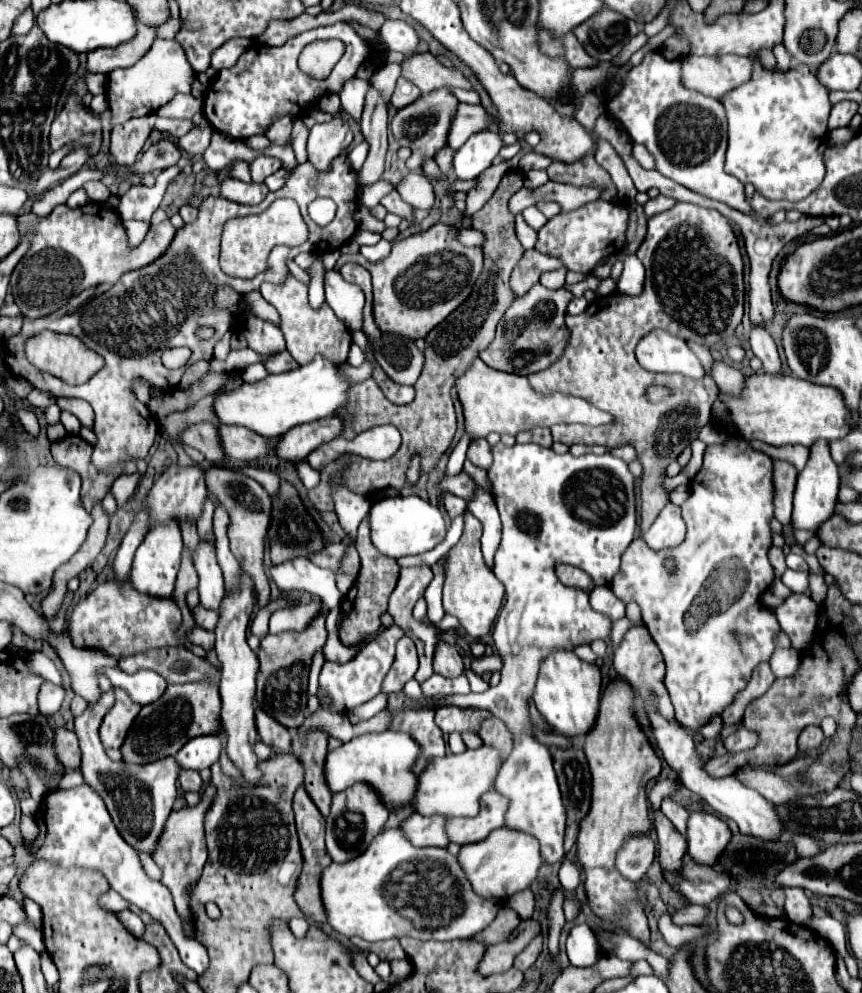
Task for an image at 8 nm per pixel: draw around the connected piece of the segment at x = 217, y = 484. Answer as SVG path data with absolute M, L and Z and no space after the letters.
M210 468L206 470L206 486L210 494L228 510L230 514L230 526L228 526L228 538L230 538L230 550L240 558L242 566L252 574L254 586L256 586L256 596L260 606L268 604L270 596L270 586L268 586L268 576L262 566L264 558L264 542L266 542L266 528L268 528L268 518L270 518L270 494L252 478L242 476L232 470L224 468Z

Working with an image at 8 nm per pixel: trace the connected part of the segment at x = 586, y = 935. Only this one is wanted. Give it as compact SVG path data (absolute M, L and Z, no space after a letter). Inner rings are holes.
M578 924L570 930L566 940L566 952L568 952L570 964L580 968L590 968L602 958L598 938L586 924Z

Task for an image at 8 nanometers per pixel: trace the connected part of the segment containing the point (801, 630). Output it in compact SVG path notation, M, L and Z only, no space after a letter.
M790 594L780 606L774 608L774 614L782 630L790 636L796 650L804 650L804 642L812 642L812 626L816 626L816 610L820 606L804 594Z

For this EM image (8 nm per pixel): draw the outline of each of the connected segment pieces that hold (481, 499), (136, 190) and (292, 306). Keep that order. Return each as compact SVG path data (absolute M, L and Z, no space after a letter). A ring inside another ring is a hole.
M476 486L472 498L466 500L466 510L470 514L474 514L484 526L482 552L484 552L484 560L488 562L488 566L492 566L492 558L494 558L496 546L500 542L500 530L502 530L494 498L482 486Z
M171 166L163 170L157 177L154 186L132 186L122 198L120 198L120 208L118 214L122 222L126 220L140 220L150 224L154 210L160 206L168 184L173 181L181 169Z
M288 272L286 280L282 284L264 282L260 286L260 292L278 310L278 314L280 314L280 330L284 334L286 348L294 356L294 360L298 364L310 362L312 354L318 354L318 352L328 354L330 358L334 358L334 362L346 362L348 350L352 346L350 330L346 328L346 324L334 314L334 310L326 302L318 310L314 310L310 306L310 302L308 302L308 286L304 282L300 282L298 278L294 278Z

